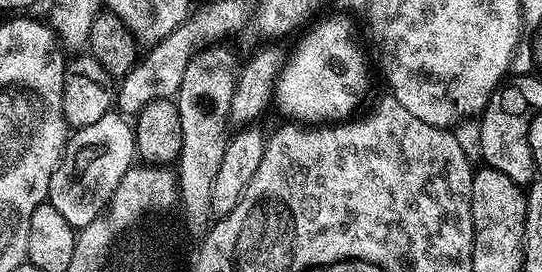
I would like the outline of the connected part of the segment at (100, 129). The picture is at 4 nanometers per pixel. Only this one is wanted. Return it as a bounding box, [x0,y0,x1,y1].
[48,113,136,229]

